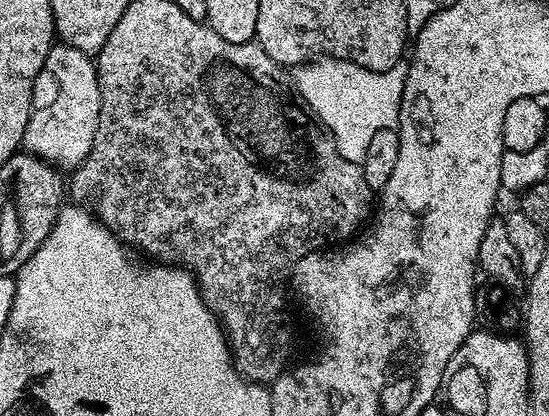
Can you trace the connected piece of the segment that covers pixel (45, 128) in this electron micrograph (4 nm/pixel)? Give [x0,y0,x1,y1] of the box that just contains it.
[23,44,100,172]

